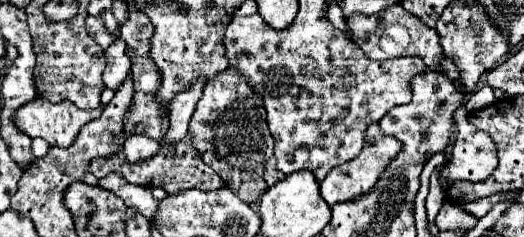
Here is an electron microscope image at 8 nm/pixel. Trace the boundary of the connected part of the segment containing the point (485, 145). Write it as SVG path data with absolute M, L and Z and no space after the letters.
M458 107L454 113L456 121L456 141L452 147L451 157L447 160L445 169L440 172L440 184L444 191L452 181L480 181L492 175L496 169L496 147L492 139L468 123L468 111Z

